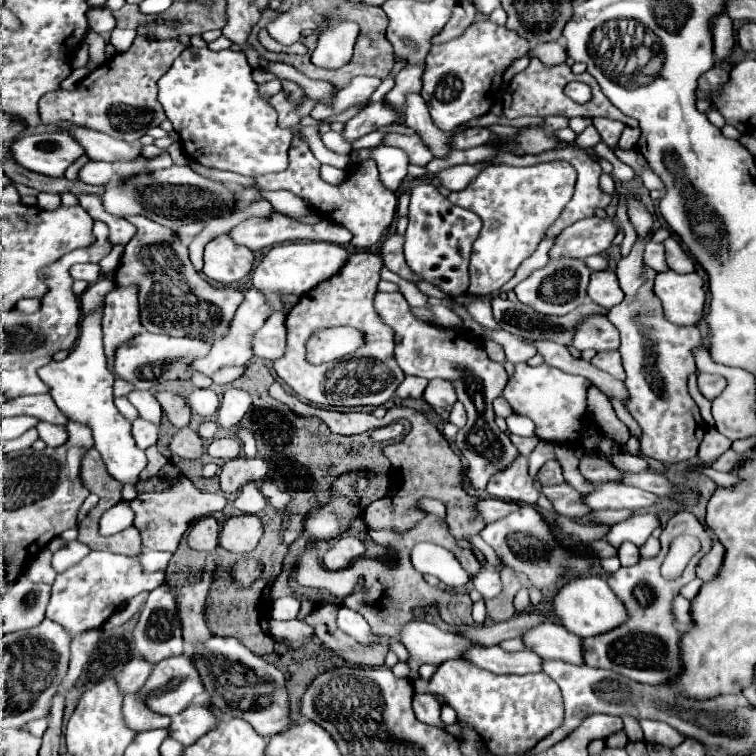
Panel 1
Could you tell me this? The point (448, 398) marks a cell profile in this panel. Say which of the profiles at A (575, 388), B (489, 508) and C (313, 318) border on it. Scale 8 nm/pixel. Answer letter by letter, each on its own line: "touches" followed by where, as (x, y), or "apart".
A: apart
B: apart
C: apart

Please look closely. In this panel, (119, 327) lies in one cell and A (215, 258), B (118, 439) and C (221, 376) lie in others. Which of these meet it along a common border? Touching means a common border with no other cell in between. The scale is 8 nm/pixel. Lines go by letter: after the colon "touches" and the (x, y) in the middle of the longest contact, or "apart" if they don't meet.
A: apart
B: touches (102, 339)
C: apart

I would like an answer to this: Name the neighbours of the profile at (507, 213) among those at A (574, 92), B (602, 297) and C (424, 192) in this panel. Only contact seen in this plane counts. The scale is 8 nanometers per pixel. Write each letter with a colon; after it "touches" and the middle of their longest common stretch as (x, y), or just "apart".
A: apart
B: apart
C: touches (474, 239)

